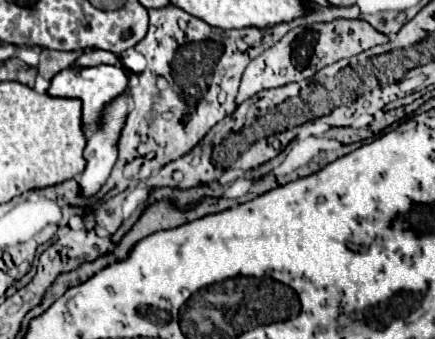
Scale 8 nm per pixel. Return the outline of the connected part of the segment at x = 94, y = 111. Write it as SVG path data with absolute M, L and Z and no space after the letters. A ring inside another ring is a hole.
M99 64L93 68L71 66L53 76L47 92L51 96L61 96L61 98L79 98L83 102L83 124L89 126L99 120L105 104L109 104L115 96L119 96L127 90L127 82L129 82L129 78L127 78L125 70L119 66L109 66L109 64Z

